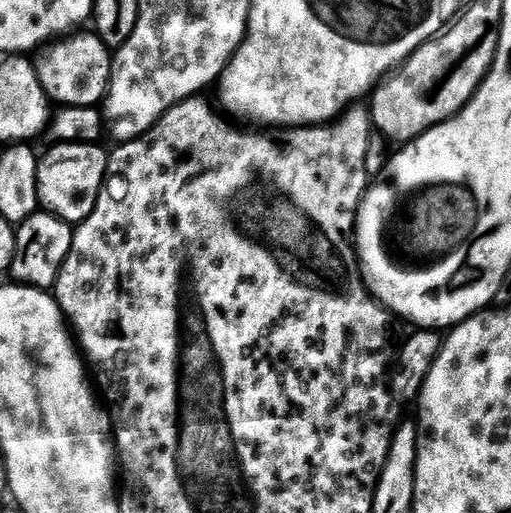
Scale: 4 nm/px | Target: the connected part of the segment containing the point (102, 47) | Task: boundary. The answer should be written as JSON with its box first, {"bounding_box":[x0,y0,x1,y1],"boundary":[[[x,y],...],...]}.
{"bounding_box":[34,31,113,107],"boundary":[[[76,31],[63,39],[57,39],[43,46],[35,54],[34,64],[38,79],[49,102],[57,106],[93,105],[96,107],[108,95],[108,85],[112,81],[113,54],[95,32],[84,32]]]}

